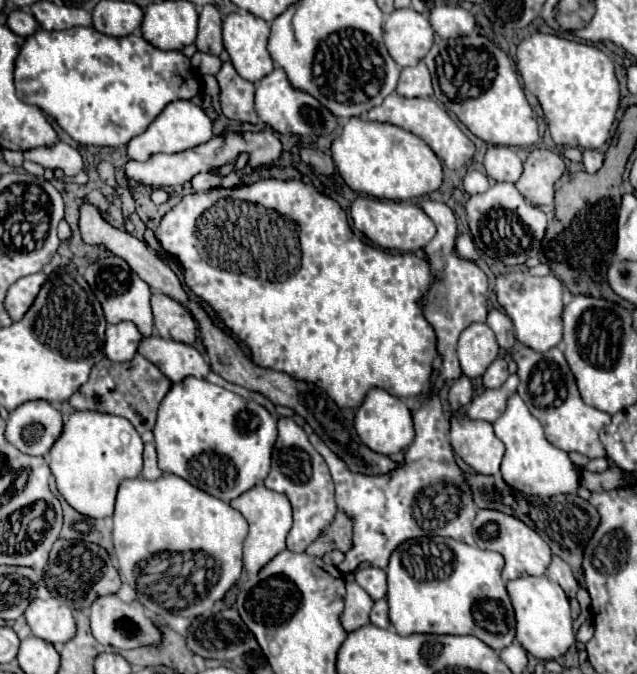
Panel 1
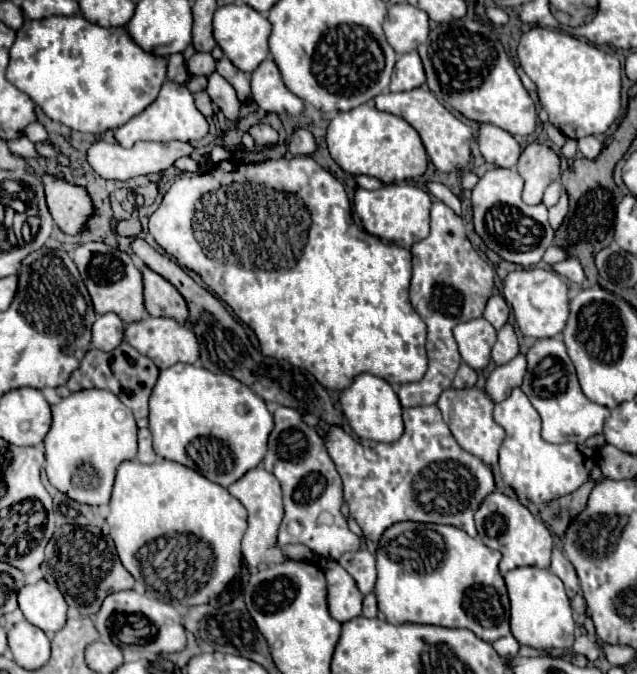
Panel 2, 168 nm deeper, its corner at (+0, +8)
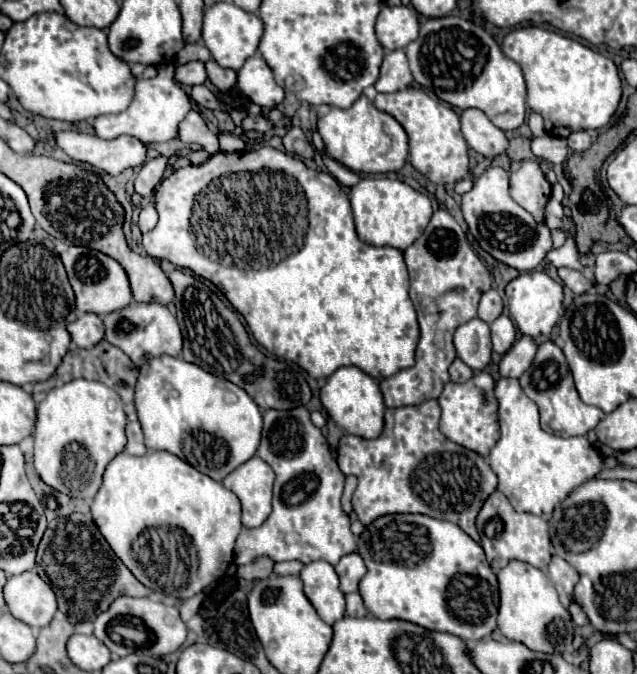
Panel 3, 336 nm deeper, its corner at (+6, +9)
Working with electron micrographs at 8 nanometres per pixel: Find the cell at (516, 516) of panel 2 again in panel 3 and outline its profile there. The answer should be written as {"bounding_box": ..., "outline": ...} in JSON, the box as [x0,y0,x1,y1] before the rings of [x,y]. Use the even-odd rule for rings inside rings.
{"bounding_box":[476,491,550,571],"outline":[[[494,491],[486,501],[484,507],[480,509],[476,517],[476,529],[480,533],[480,545],[486,551],[486,557],[492,565],[492,569],[502,569],[506,567],[508,561],[524,561],[540,571],[548,569],[550,561],[550,535],[548,535],[548,523],[532,513],[518,513],[510,501],[500,493]]]}

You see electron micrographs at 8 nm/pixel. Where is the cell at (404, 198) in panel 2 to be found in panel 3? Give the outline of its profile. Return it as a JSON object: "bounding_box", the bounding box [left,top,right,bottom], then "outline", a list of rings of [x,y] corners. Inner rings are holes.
{"bounding_box":[350,179,432,251],"outline":[[[362,179],[350,191],[358,237],[368,245],[390,245],[400,251],[410,247],[426,229],[432,217],[430,199],[398,179]]]}

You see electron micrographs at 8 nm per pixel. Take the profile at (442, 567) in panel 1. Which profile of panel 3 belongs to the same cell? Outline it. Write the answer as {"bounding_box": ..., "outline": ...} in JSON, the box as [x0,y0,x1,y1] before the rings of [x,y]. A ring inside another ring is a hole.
{"bounding_box":[358,515,498,643],"outline":[[[384,515],[378,517],[358,537],[358,553],[368,573],[360,581],[360,595],[368,611],[378,619],[404,619],[430,631],[458,635],[466,643],[480,641],[496,629],[498,619],[498,583],[490,569],[484,549],[466,535],[456,523],[432,519],[428,515]]]}

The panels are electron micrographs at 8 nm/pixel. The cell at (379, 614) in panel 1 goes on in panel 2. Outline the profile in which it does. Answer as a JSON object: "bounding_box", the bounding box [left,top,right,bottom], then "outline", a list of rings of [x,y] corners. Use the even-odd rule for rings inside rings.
{"bounding_box":[362,594,378,618],"outline":[[[366,594],[366,596],[364,596],[364,602],[362,602],[362,616],[366,616],[366,618],[376,618],[376,616],[378,616],[376,596],[374,596],[374,594]]]}

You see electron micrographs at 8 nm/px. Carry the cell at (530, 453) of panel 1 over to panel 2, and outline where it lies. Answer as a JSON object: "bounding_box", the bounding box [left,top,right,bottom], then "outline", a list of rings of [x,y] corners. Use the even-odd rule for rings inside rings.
{"bounding_box":[494,388,598,508],"outline":[[[514,388],[514,392],[506,400],[494,406],[494,420],[506,432],[506,438],[500,446],[502,480],[508,488],[516,492],[520,500],[526,500],[538,508],[542,508],[546,500],[556,500],[558,496],[566,496],[580,488],[590,478],[592,468],[598,464],[598,454],[594,450],[584,448],[582,444],[550,444],[542,440],[540,414],[520,388]]]}

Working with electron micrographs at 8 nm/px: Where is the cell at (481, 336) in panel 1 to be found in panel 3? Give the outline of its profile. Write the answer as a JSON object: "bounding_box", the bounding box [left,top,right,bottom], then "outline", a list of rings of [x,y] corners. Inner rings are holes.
{"bounding_box":[454,319,492,369],"outline":[[[470,319],[454,333],[454,347],[458,357],[472,369],[484,369],[490,363],[492,343],[490,327],[482,319]]]}

